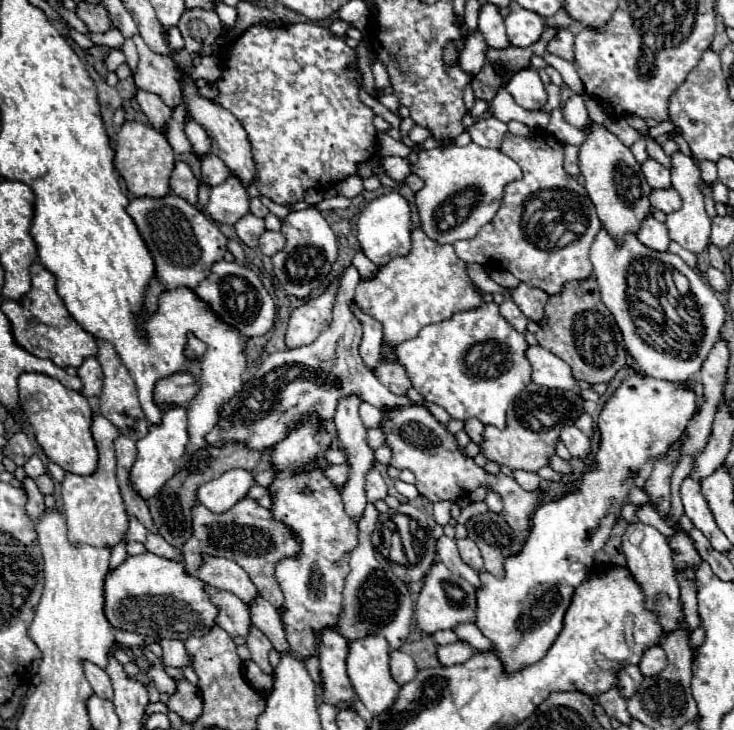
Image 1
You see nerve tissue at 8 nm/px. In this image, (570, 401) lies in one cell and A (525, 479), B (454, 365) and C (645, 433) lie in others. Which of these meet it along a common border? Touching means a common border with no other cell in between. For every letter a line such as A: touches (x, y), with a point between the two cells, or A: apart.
A: touches (525, 470)
B: touches (506, 411)
C: apart

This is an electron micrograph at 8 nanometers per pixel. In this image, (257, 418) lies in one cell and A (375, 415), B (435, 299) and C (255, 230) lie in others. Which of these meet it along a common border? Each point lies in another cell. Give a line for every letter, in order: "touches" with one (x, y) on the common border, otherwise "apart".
A: touches (373, 405)
B: touches (386, 386)
C: apart

